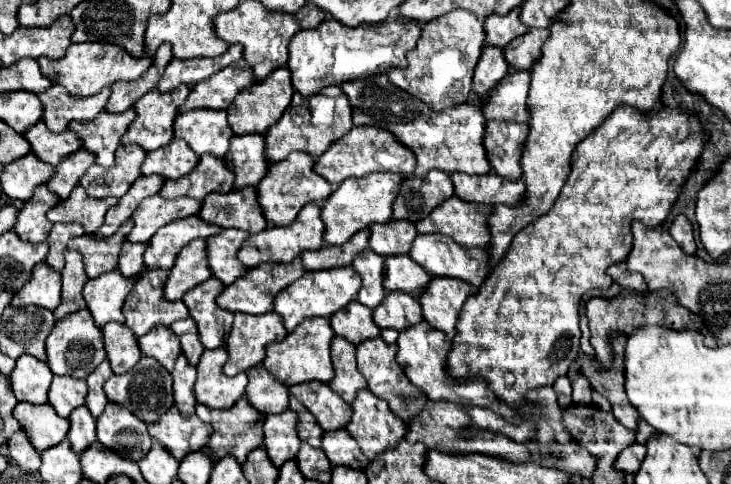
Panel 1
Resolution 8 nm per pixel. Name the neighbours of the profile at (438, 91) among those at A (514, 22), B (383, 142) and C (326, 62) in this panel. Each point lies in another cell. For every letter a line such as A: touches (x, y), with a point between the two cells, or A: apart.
A: touches (484, 30)
B: apart
C: touches (406, 54)

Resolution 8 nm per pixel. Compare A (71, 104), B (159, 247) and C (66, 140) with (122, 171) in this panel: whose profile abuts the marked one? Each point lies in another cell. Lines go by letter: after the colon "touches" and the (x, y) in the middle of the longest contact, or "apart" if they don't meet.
A: apart
B: apart
C: apart

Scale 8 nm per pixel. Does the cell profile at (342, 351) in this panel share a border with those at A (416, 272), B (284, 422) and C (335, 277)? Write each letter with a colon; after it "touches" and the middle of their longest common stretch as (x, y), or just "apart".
A: apart
B: apart
C: apart

